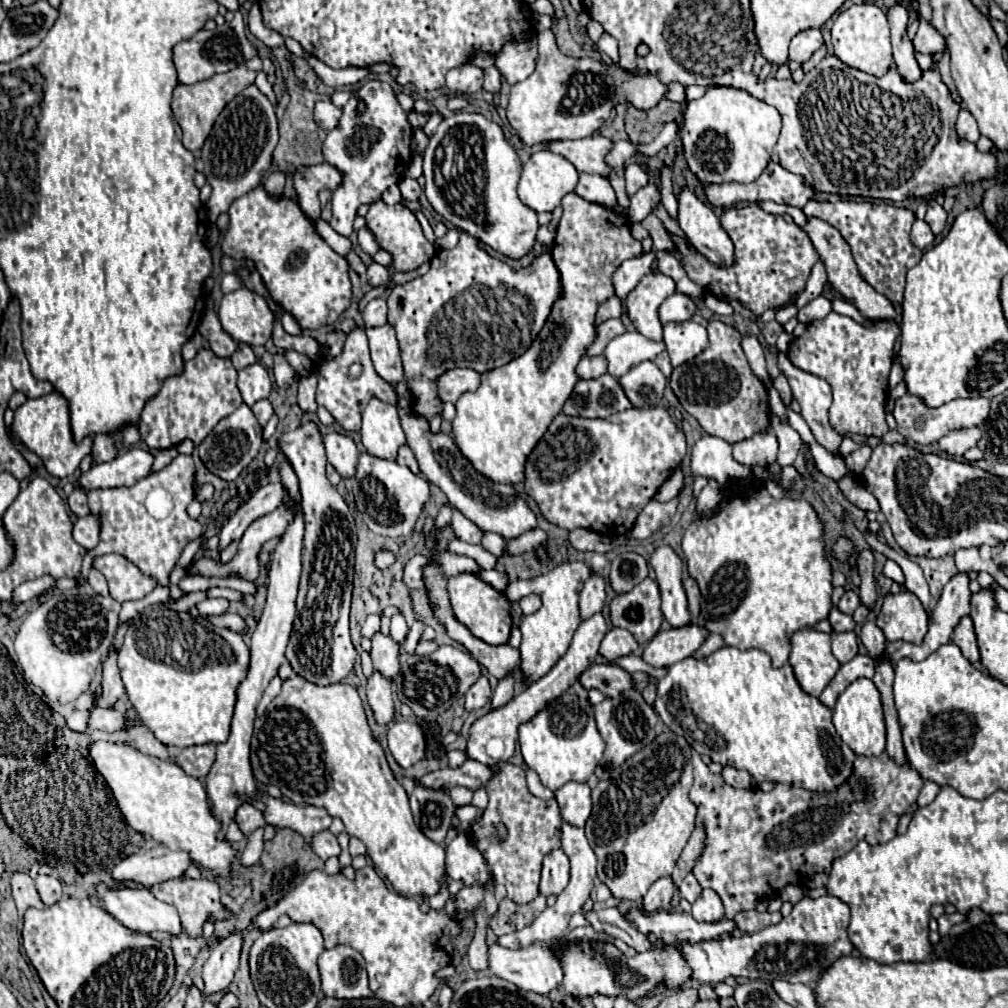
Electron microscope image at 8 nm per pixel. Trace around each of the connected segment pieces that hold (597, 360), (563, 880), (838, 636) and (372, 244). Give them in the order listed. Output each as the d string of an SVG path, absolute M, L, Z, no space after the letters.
M599 355L599 357L583 357L575 369L575 373L579 375L579 379L597 379L601 377L603 373L607 373L607 363L605 363L605 357Z
M555 849L543 859L539 893L545 897L559 895L567 887L567 883L569 883L569 859L561 849Z
M853 631L849 633L831 633L831 639L833 639L833 655L837 657L839 663L849 663L859 647L857 647L857 635Z
M363 227L363 229L359 229L359 247L365 251L365 253L369 253L369 255L373 255L373 253L377 253L379 251L379 245L377 245L377 241L373 239L373 235L371 235L371 231L367 229L367 227Z

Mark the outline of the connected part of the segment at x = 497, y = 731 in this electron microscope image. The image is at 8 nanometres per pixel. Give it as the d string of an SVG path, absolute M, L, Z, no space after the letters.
M595 613L591 619L583 621L579 625L579 629L573 635L571 647L567 649L567 653L557 661L557 665L543 675L539 681L535 681L533 685L529 685L523 693L519 693L517 697L513 697L509 703L505 703L503 707L497 707L493 711L487 711L483 717L475 719L471 729L469 729L469 739L467 739L467 757L481 761L481 763L497 763L497 761L507 761L513 751L515 751L515 743L517 743L517 729L521 723L529 721L533 715L537 715L537 711L541 711L541 707L545 707L545 703L551 703L553 699L557 699L557 695L561 695L563 691L567 691L581 675L581 671L585 671L593 659L599 653L599 643L603 641L607 633L607 621L601 613Z

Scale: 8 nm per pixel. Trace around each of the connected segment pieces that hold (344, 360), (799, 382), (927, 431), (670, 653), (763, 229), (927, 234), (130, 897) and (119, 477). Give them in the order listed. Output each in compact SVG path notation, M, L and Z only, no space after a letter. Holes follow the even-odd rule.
M353 329L343 345L343 351L335 357L327 357L321 359L313 365L315 373L319 375L319 383L317 383L317 405L323 405L333 417L335 421L347 431L359 431L361 427L361 413L365 409L365 405L369 403L371 397L377 397L389 405L397 405L397 391L393 391L391 383L385 383L385 379L381 379L375 371L369 371L369 359L359 359L359 329ZM351 363L361 363L363 365L363 373L357 379L349 379L347 377L347 369Z
M779 353L777 357L779 371L787 377L793 397L801 405L801 415L807 421L809 429L813 431L815 439L829 451L837 453L837 447L841 443L841 435L831 429L827 421L827 413L831 407L831 387L825 379L809 375L807 371L801 371L799 367L793 367L789 363L787 353Z
M903 395L901 399L895 401L893 417L897 421L897 431L913 443L919 445L931 445L937 443L941 437L949 435L955 429L965 429L965 427L975 427L981 421L985 421L989 415L989 399L977 397L977 399L955 399L951 403L945 403L937 409L929 409L919 397L913 395Z
M687 625L681 629L659 631L643 649L641 659L651 667L669 667L685 657L689 657L707 637L707 631L697 625Z
M755 203L725 209L721 215L721 227L735 243L735 261L731 267L717 267L709 259L705 259L705 255L693 249L683 237L677 235L671 235L673 251L667 253L675 255L687 271L689 279L707 289L709 295L725 301L735 299L757 317L767 309L793 305L793 295L805 289L811 267L817 263L817 251L807 233L803 233L795 223L787 223L781 215L765 213Z
M917 219L917 221L913 223L913 229L911 229L911 243L923 251L923 249L931 247L933 239L935 239L935 237L933 237L933 233L931 233L931 227L929 227L925 221Z
M97 885L97 895L99 901L103 903L103 907L117 919L121 921L125 927L133 929L133 931L141 931L141 933L151 933L151 931L165 931L171 933L173 937L179 937L185 933L185 929L181 927L177 909L165 901L159 901L149 889L141 887L141 889L107 889L105 885Z
M129 449L109 463L91 467L79 477L85 489L107 489L107 487L129 487L143 477L151 475L153 455L143 449Z

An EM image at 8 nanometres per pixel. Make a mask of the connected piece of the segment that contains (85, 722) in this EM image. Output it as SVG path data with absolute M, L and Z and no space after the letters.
M93 707L87 709L87 711L73 711L67 719L67 725L73 729L73 731L87 731L89 729L89 715L91 715Z

